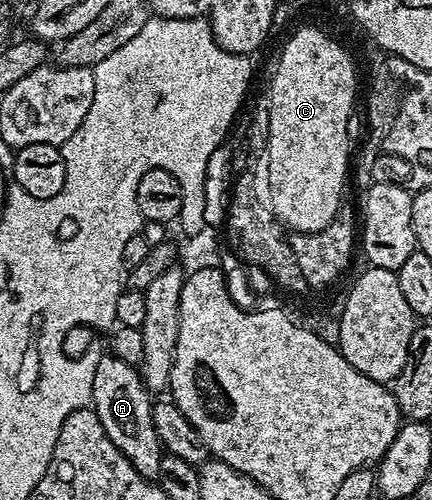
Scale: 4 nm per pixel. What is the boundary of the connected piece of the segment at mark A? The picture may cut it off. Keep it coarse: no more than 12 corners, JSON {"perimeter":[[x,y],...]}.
{"perimeter":[[103,354],[92,410],[112,445],[157,480],[164,450],[139,368]]}

